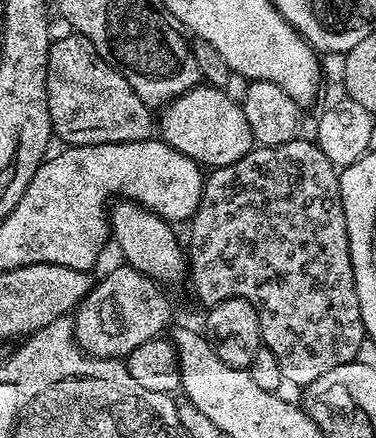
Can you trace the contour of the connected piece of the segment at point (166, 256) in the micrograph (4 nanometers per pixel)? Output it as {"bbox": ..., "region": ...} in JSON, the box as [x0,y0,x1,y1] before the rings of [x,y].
{"bbox":[108,198,187,281],"region":[[[118,198],[108,208],[109,229],[112,242],[117,242],[121,255],[128,266],[134,267],[139,273],[158,281],[165,279],[182,279],[187,275],[187,255],[183,243],[177,240],[170,224],[159,215],[148,211],[142,203],[134,203],[132,199]]]}

